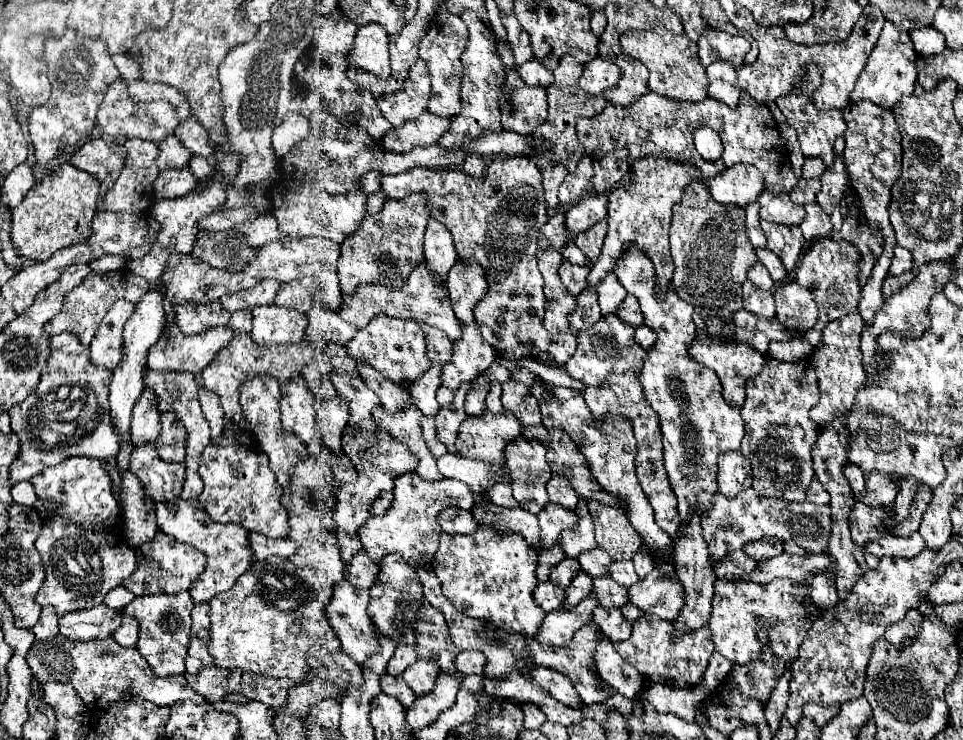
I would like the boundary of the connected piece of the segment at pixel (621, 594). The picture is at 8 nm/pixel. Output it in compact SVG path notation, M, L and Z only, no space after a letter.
M603 576L603 578L597 578L593 582L593 592L597 594L599 598L599 604L605 606L605 608L621 608L629 602L629 596L627 596L627 588L617 584L611 576Z

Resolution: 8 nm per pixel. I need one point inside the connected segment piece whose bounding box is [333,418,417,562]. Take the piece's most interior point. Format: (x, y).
(377, 456)

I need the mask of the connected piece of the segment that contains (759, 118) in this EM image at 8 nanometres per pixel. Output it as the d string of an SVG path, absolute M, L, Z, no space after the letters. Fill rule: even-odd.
M649 92L631 106L607 104L601 114L593 118L577 120L577 138L583 144L585 154L589 154L593 160L603 158L611 150L625 148L629 150L629 156L627 156L629 166L637 158L645 158L645 156L669 158L669 160L695 164L697 168L701 168L705 178L717 176L725 168L731 168L733 164L743 162L743 164L753 164L757 170L761 170L765 180L765 190L773 194L785 194L785 192L791 192L793 186L797 186L797 176L793 174L785 140L779 134L779 126L771 110L765 104L759 104L755 98L751 98L745 92L741 92L741 98L735 108L729 108L727 104L715 98L689 102L689 100L671 100L661 94ZM707 124L709 128L719 132L723 140L725 150L717 162L701 158L693 146L693 132Z

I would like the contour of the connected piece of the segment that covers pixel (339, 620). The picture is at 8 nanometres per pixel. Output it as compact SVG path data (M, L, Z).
M341 580L335 584L333 588L333 596L329 606L325 608L327 618L331 628L335 630L337 638L341 640L341 648L343 652L347 652L355 662L365 662L365 658L377 654L379 650L379 642L377 642L377 634L373 634L373 626L371 626L371 618L367 616L367 604L369 604L369 592L351 586L347 580Z

